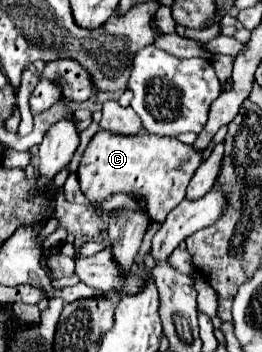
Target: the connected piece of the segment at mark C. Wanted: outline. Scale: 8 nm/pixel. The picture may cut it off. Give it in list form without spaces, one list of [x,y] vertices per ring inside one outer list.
[[[99,130],[85,148],[77,172],[81,192],[93,204],[93,210],[103,222],[109,220],[109,214],[97,208],[97,204],[111,198],[113,194],[131,194],[141,198],[151,218],[165,218],[169,210],[173,210],[173,206],[185,198],[185,188],[201,162],[203,150],[195,150],[191,144],[183,144],[177,138],[163,138],[149,132],[121,136]]]

